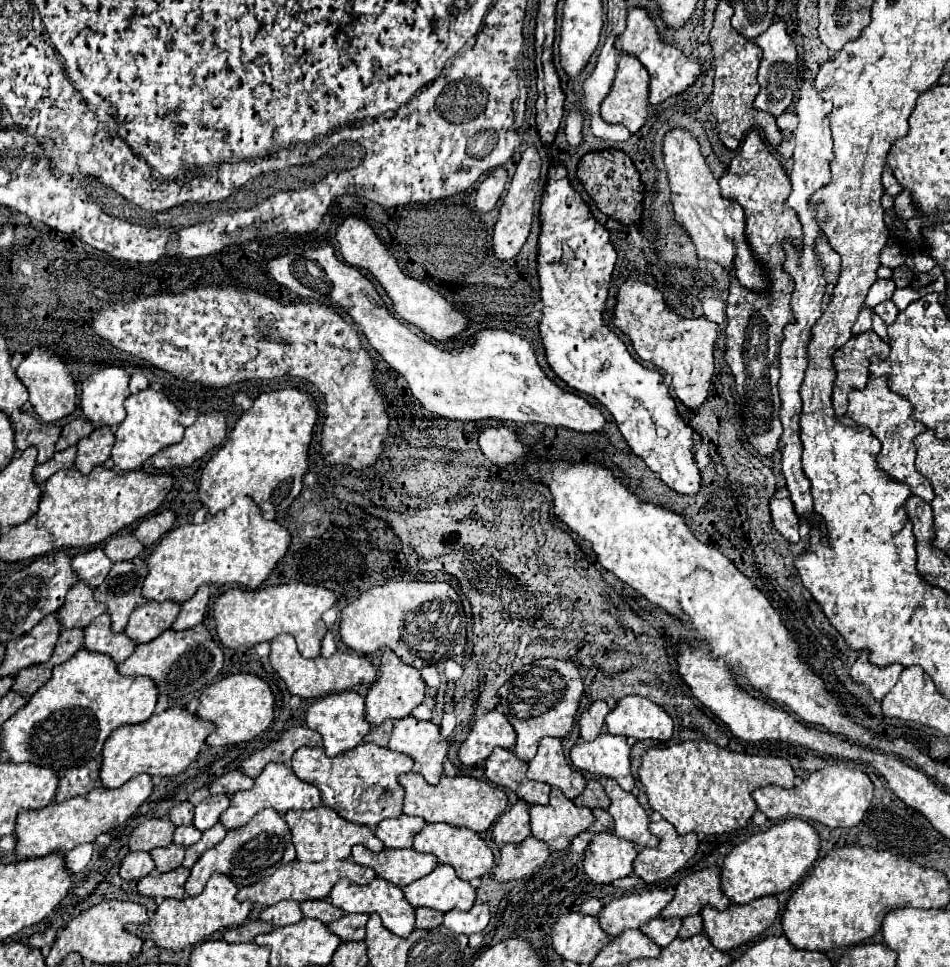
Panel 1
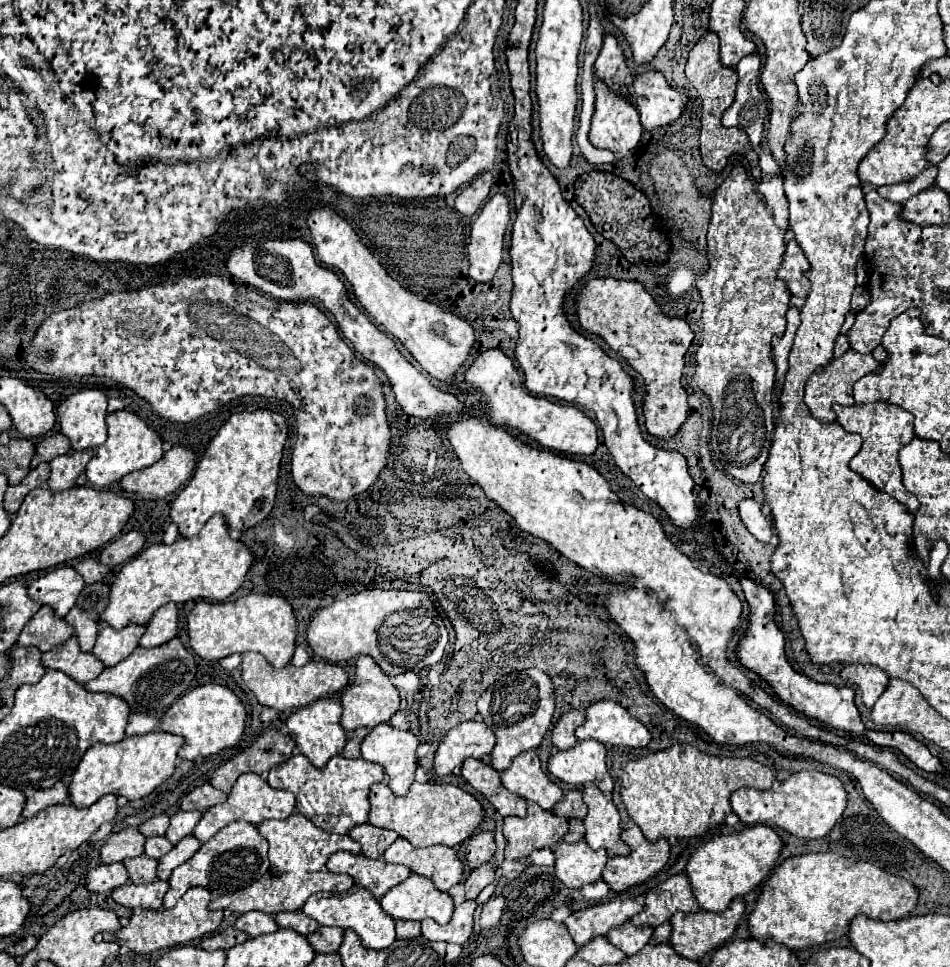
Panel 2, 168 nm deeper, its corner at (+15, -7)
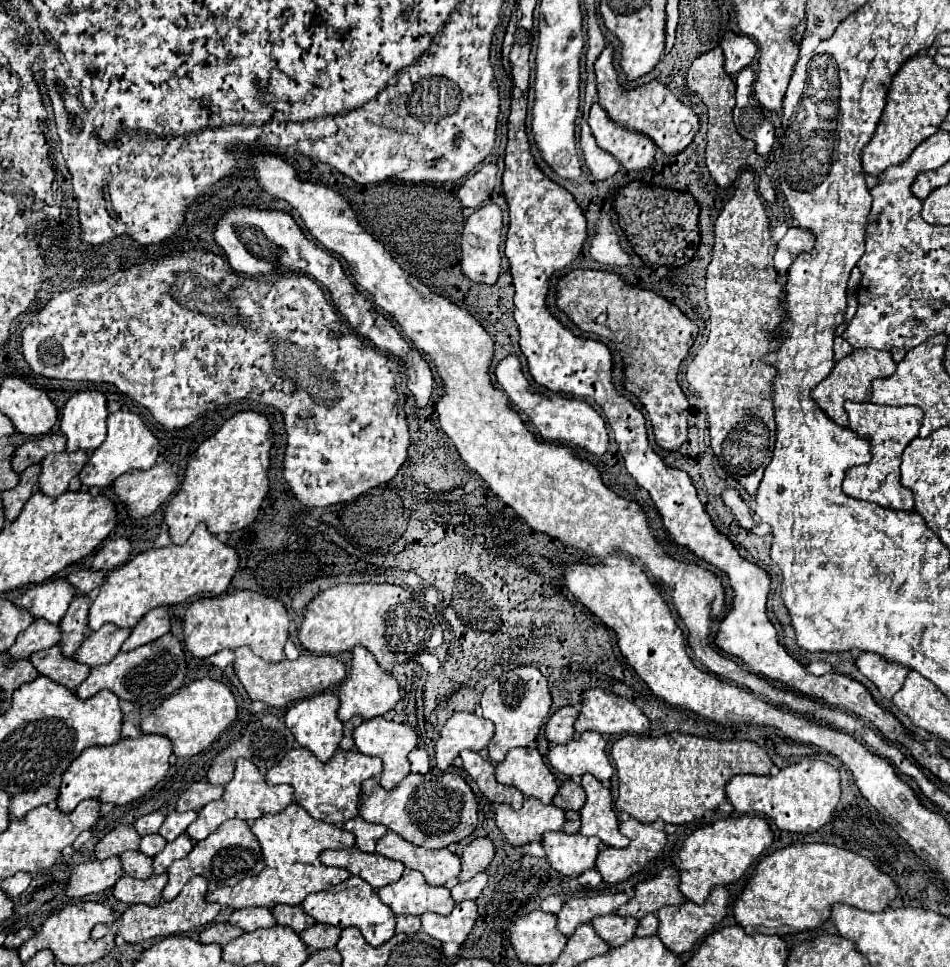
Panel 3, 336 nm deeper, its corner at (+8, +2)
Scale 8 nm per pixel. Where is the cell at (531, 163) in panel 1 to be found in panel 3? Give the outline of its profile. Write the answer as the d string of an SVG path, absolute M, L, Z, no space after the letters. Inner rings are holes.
M487 203L467 217L461 235L461 267L471 281L495 285L501 273L501 255L499 255L501 229L503 229L503 215L501 215L501 207L495 203Z

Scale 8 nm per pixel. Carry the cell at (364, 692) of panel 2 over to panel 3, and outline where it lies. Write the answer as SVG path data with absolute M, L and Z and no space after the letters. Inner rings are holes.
M355 647L353 649L351 671L339 687L339 699L341 699L341 707L337 711L337 717L343 723L347 723L355 715L361 715L363 719L373 719L373 717L385 715L387 711L391 711L397 705L397 701L399 701L399 683L391 673L383 671L379 667L379 663L375 663L375 657L371 655L371 651L367 651L365 647Z

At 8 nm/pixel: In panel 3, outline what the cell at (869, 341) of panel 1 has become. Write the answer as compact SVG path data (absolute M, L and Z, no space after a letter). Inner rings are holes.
M855 349L853 355L843 357L843 361L837 361L831 375L827 379L823 379L813 391L813 399L817 401L817 405L839 425L847 427L847 413L843 409L843 403L847 399L851 401L869 401L871 397L871 381L879 379L879 377L887 377L891 375L891 371L895 371L895 361L891 357L889 351L877 351L877 349Z

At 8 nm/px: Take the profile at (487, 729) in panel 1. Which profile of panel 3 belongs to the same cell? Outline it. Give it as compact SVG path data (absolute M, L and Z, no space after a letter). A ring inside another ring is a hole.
M455 713L453 717L449 717L449 721L445 723L445 727L441 729L441 737L439 741L435 743L435 761L437 761L437 767L441 771L447 771L455 757L459 757L459 753L463 749L471 749L471 751L481 751L487 747L487 743L491 741L491 735L495 733L495 725L475 713Z

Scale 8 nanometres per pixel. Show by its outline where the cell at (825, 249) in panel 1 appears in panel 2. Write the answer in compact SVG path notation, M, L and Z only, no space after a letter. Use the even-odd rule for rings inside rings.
M794 238L788 240L776 278L784 280L788 284L788 290L794 296L804 298L808 294L808 280L804 278L806 270L808 270L808 260L806 260L802 248L798 246L798 242Z

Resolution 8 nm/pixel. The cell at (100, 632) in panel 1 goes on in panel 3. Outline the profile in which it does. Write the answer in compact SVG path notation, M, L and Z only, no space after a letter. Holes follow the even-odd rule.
M59 645L35 651L35 655L31 655L31 661L41 675L63 683L69 689L77 689L91 671L91 667L75 661L73 657L63 655L63 651L59 651Z

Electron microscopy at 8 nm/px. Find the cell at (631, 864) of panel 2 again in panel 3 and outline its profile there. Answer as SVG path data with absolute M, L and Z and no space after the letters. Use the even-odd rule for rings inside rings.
M629 819L623 821L619 825L621 833L625 833L629 837L629 845L625 849L615 849L615 847L605 847L599 857L597 857L597 871L603 875L605 883L619 883L629 879L631 875L639 873L651 859L655 859L667 845L667 833L665 833L665 823L661 819L657 819L651 825L643 825L637 819Z

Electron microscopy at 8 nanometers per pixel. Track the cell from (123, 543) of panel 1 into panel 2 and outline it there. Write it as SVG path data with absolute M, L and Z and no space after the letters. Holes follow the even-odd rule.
M94 558L76 560L76 562L74 562L74 570L84 578L84 584L96 584L96 582L102 582L104 576L110 572L108 566L98 564L98 560L94 560Z

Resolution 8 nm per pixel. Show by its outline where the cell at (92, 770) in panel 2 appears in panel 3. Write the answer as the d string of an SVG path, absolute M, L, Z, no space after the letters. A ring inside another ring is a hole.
M141 733L133 739L119 739L107 747L89 747L83 751L63 773L63 783L59 787L57 807L65 813L73 811L85 799L101 799L103 803L125 805L149 789L153 789L169 771L169 757L173 755L173 743L165 735Z

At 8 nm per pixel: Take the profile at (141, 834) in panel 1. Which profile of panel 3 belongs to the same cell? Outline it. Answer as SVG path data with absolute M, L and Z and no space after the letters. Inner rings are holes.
M117 825L113 831L109 831L97 845L95 845L95 857L99 861L105 861L113 855L121 855L129 849L139 849L139 833L133 825Z

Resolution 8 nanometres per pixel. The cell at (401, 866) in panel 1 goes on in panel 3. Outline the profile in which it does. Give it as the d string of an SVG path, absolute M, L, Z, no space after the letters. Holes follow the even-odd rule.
M357 847L327 849L321 853L319 859L323 865L343 867L343 869L351 871L351 875L363 877L375 891L389 883L395 883L405 873L403 863L387 859L377 853L363 853Z

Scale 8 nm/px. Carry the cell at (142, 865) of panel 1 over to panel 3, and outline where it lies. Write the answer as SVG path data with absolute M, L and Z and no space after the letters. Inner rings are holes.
M111 857L107 861L89 861L75 867L69 885L67 895L69 897L83 897L89 893L99 893L107 887L113 887L113 883L123 875L123 867L119 863L119 857Z

